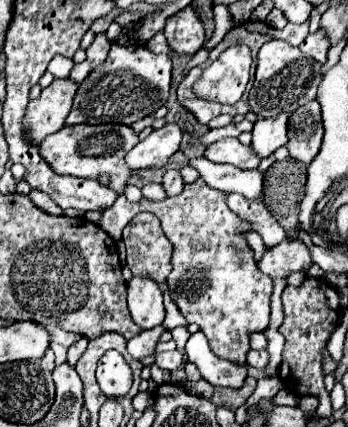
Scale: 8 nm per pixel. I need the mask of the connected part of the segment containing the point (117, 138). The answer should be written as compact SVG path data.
M77 124L63 126L59 132L47 136L41 142L43 158L55 168L55 172L71 174L79 178L97 180L101 174L111 176L111 188L115 192L125 192L133 172L125 164L125 154L139 142L139 134L127 124Z

